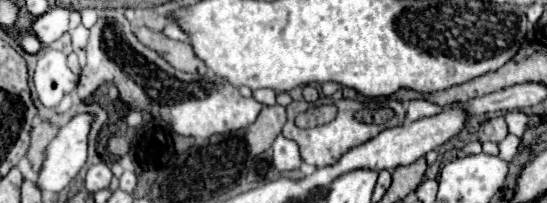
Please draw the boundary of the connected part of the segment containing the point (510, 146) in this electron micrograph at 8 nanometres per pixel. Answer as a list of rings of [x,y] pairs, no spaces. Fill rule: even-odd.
[[[508,134],[500,144],[498,144],[498,148],[500,148],[500,158],[502,160],[506,160],[506,162],[510,162],[514,156],[516,156],[516,148],[518,148],[518,138],[516,136],[512,136],[512,134]]]

